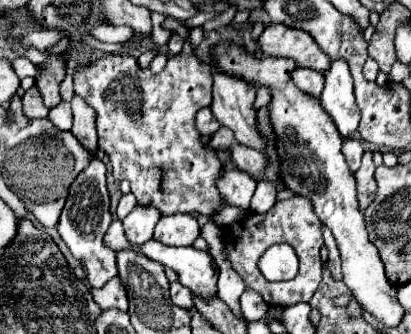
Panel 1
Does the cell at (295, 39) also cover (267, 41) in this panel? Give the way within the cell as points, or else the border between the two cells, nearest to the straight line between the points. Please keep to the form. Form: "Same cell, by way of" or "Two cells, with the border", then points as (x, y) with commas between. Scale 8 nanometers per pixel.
Same cell, by way of (281, 42)

